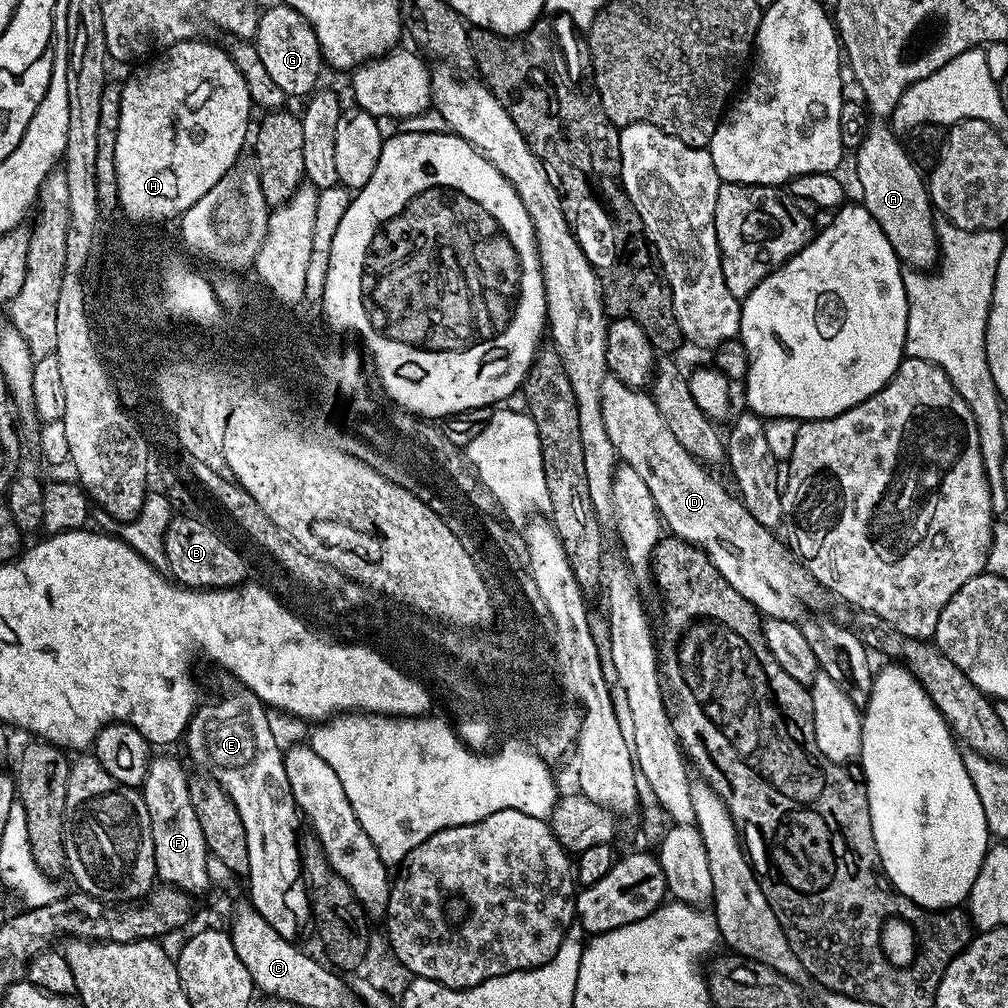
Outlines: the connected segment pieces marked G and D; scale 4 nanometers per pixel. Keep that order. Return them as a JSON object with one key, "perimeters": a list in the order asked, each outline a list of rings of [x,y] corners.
{"perimeters":[[[[280,2],[273,8],[265,7],[261,11],[254,33],[254,43],[266,71],[288,98],[304,95],[307,97],[317,87],[316,79],[320,76],[320,64],[322,65],[320,43],[314,34],[312,23],[287,2]]],[[[610,374],[602,382],[600,397],[606,432],[610,434],[610,442],[614,442],[617,457],[623,463],[634,466],[634,470],[638,470],[639,476],[642,477],[642,482],[650,486],[650,494],[654,494],[654,502],[658,506],[667,531],[679,540],[701,548],[710,558],[710,562],[714,562],[718,574],[722,574],[722,578],[726,578],[726,582],[730,582],[730,586],[734,586],[734,590],[738,590],[742,598],[750,601],[761,617],[799,621],[800,604],[810,603],[816,595],[821,595],[822,589],[794,555],[793,549],[787,543],[784,545],[776,537],[777,533],[773,529],[762,526],[762,523],[746,510],[741,499],[733,493],[732,497],[708,473],[711,471],[705,465],[694,459],[686,450],[682,450],[678,438],[670,434],[670,426],[666,426],[666,418],[662,418],[658,406],[647,391],[631,388],[626,382]]]]}

